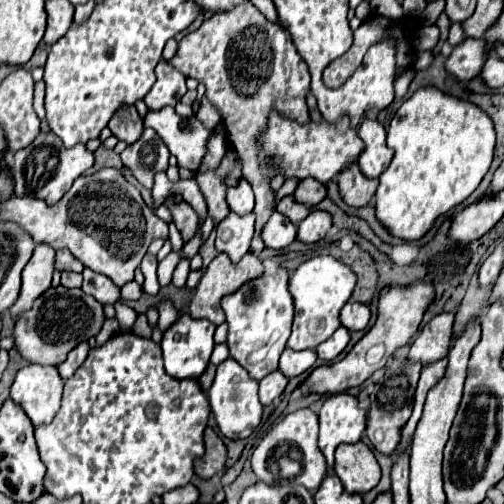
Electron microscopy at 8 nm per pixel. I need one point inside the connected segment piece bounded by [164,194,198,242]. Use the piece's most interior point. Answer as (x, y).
(186, 220)

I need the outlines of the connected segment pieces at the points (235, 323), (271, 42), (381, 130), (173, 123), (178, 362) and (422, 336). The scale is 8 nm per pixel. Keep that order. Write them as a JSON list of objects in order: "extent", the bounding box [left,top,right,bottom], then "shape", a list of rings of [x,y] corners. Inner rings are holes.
[{"extent":[220,268,294,380],"shape":[[[280,268],[276,276],[262,274],[254,280],[244,282],[244,286],[240,286],[236,292],[226,294],[220,300],[222,310],[226,312],[226,342],[230,348],[230,358],[242,364],[254,380],[262,380],[266,374],[278,370],[278,358],[286,348],[294,318],[292,294],[288,294],[288,278],[290,272],[286,268]]]},{"extent":[168,2,310,254],"shape":[[[250,2],[240,4],[230,12],[212,14],[198,30],[188,32],[178,42],[178,50],[168,62],[184,76],[202,82],[206,86],[206,98],[222,116],[228,144],[238,152],[244,178],[250,182],[256,196],[255,233],[250,251],[259,254],[265,248],[261,230],[276,212],[276,190],[270,188],[272,176],[264,176],[266,166],[260,162],[260,138],[272,110],[298,124],[310,122],[306,106],[306,94],[310,92],[308,66],[302,62],[292,36],[280,24],[266,20]]]},{"extent":[358,118,392,178],"shape":[[[366,118],[358,128],[358,136],[364,142],[360,154],[360,170],[368,178],[378,178],[392,160],[392,148],[386,144],[386,128],[376,118]]]},{"extent":[144,108,210,170],"shape":[[[174,108],[148,110],[144,116],[144,126],[150,126],[168,144],[170,152],[178,158],[178,166],[188,170],[198,170],[210,132],[196,118],[180,118]]]},{"extent":[162,312,216,378],"shape":[[[180,312],[176,322],[162,336],[162,352],[164,352],[164,368],[174,378],[198,378],[206,370],[210,362],[210,354],[214,348],[214,330],[216,326],[208,320],[196,320],[188,312]]]},{"extent":[408,312,454,366],"shape":[[[442,312],[434,316],[418,334],[418,338],[412,342],[408,360],[420,362],[422,366],[432,364],[440,358],[446,358],[450,350],[450,336],[452,336],[452,322],[454,312]]]}]

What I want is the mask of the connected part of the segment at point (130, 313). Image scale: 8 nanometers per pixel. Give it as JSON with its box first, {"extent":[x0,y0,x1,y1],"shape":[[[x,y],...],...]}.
{"extent":[114,299,136,328],"shape":[[[120,299],[114,304],[116,317],[121,327],[131,328],[136,321],[136,312],[125,305]]]}

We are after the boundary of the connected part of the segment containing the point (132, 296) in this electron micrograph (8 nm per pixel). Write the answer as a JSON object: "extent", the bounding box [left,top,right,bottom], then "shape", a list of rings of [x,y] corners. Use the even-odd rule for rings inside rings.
{"extent":[120,280,142,300],"shape":[[[132,280],[132,282],[128,282],[128,286],[120,288],[122,300],[136,300],[136,298],[140,298],[140,294],[142,294],[142,286],[136,280]]]}

